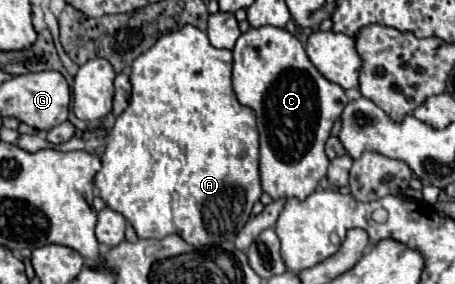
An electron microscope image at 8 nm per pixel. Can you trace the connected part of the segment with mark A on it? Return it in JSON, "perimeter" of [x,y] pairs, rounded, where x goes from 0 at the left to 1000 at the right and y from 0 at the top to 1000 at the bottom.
{"perimeter":[[[404,88],[400,102],[374,109],[356,123],[321,187],[303,194],[290,222],[290,342],[281,377],[268,391],[268,405],[255,412],[251,447],[237,468],[233,532],[220,553],[224,595],[211,616],[211,658],[220,665],[220,694],[237,715],[242,736],[268,750],[290,799],[299,806],[303,835],[312,842],[360,842],[365,827],[396,827],[418,863],[466,863],[484,849],[514,849],[532,792],[541,792],[558,715],[576,687],[571,658],[571,616],[567,616],[567,454],[563,454],[563,405],[549,377],[527,370],[510,320],[510,180],[505,173],[475,173],[462,158],[448,109],[440,109],[426,88]]]}

